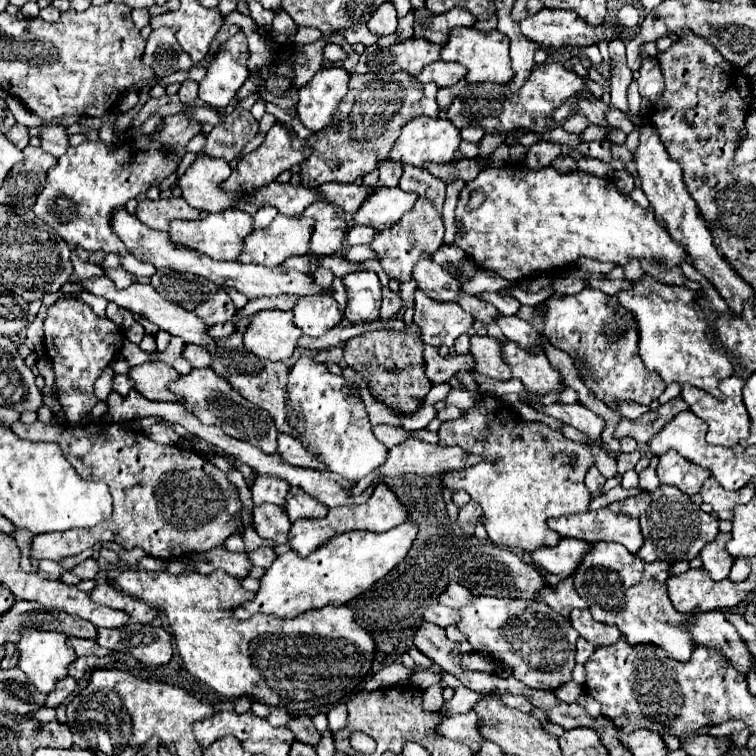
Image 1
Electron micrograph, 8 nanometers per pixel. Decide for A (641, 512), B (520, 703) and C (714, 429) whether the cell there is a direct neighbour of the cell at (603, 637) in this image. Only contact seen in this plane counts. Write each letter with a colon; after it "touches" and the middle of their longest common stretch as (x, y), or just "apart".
A: apart
B: apart
C: apart

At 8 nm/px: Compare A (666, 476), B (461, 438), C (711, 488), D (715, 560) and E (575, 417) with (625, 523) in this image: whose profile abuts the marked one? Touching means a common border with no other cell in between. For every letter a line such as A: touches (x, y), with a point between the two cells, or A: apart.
A: apart
B: touches (558, 516)
C: apart
D: apart
E: apart

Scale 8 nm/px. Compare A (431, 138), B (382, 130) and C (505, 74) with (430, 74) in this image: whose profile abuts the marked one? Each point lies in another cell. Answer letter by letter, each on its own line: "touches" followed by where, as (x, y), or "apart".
A: apart
B: touches (427, 82)
C: touches (457, 63)

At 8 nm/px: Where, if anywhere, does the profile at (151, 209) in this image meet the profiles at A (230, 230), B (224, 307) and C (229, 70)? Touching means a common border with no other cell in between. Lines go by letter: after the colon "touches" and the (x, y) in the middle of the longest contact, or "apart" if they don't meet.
A: touches (185, 219)
B: apart
C: apart

